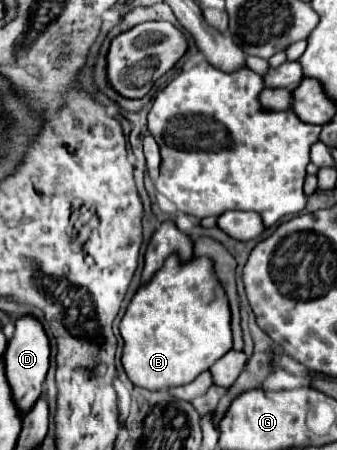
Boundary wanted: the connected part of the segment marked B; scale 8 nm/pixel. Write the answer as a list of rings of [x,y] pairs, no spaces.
[[[169,256],[153,280],[137,290],[119,330],[125,340],[123,368],[135,386],[147,390],[193,382],[233,346],[229,300],[223,286],[213,278],[213,266],[205,258],[181,264],[177,256]]]

